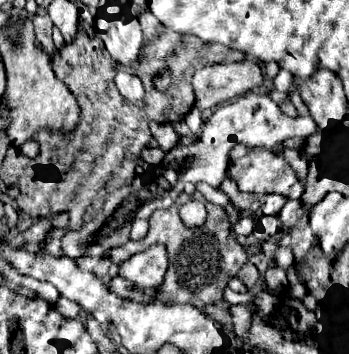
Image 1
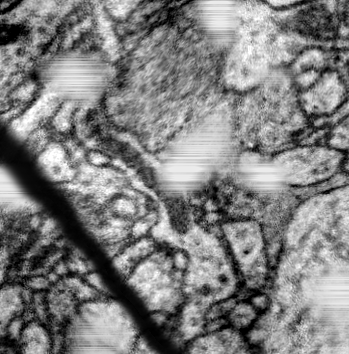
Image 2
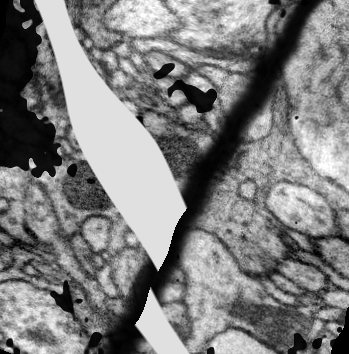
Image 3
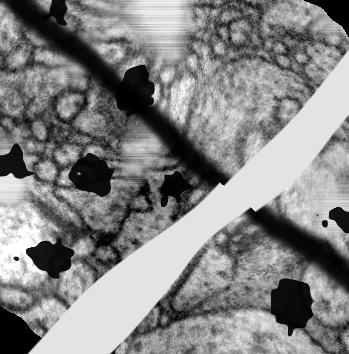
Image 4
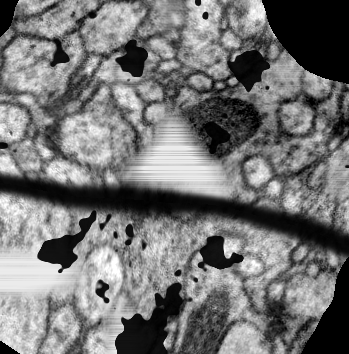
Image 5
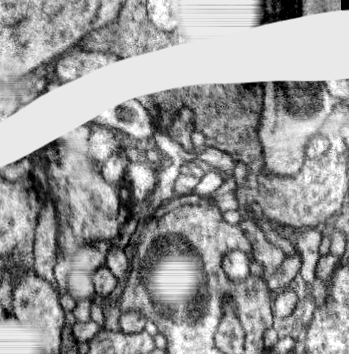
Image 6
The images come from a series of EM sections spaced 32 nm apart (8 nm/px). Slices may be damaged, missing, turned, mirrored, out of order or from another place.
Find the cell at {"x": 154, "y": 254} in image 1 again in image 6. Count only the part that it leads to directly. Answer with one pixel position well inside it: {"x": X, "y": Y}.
{"x": 236, "y": 266}

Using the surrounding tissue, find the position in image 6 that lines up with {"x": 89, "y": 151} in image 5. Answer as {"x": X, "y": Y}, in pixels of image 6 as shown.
{"x": 83, "y": 173}

